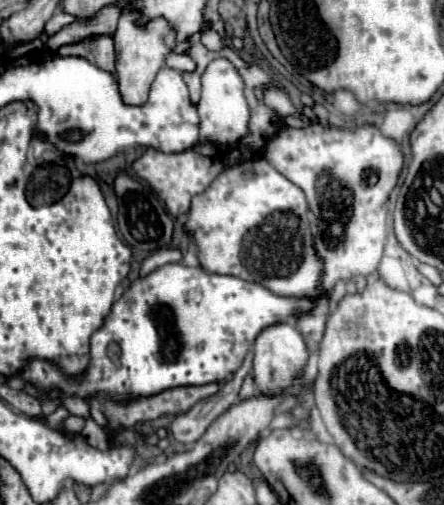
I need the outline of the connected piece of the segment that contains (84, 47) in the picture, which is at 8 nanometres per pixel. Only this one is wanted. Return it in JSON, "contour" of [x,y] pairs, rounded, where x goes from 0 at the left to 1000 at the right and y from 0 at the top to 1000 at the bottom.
{"contour":[[[200,69],[178,85],[133,93],[133,109],[178,109],[196,113],[205,125],[223,129],[227,137],[259,141],[259,89],[250,69]]]}

